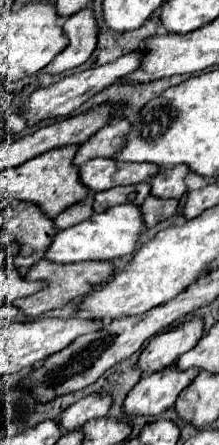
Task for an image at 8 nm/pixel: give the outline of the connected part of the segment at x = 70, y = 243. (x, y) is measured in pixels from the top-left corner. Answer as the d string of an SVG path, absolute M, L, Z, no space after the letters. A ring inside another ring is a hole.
M122 204L122 206L112 206L106 212L92 214L86 218L86 222L74 224L70 228L58 230L54 236L52 246L48 246L44 258L50 262L86 262L86 260L116 260L120 256L132 254L138 246L140 232L144 230L142 214L140 208L134 204Z

